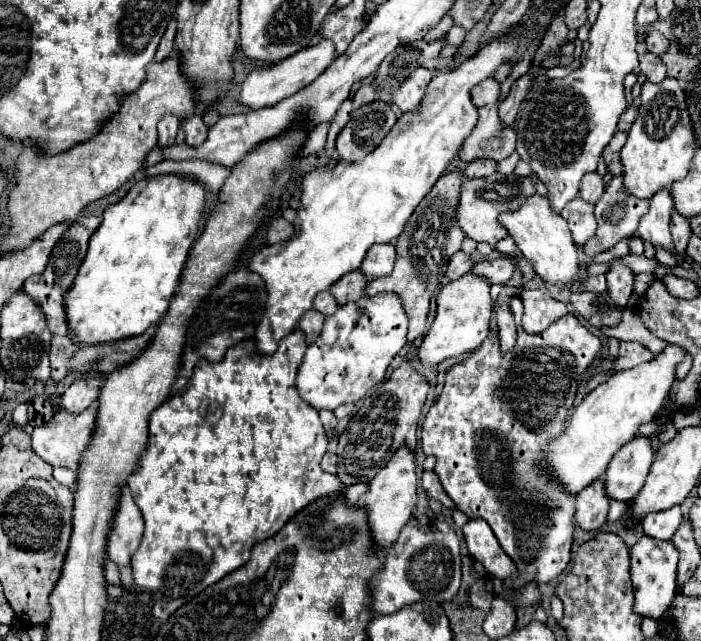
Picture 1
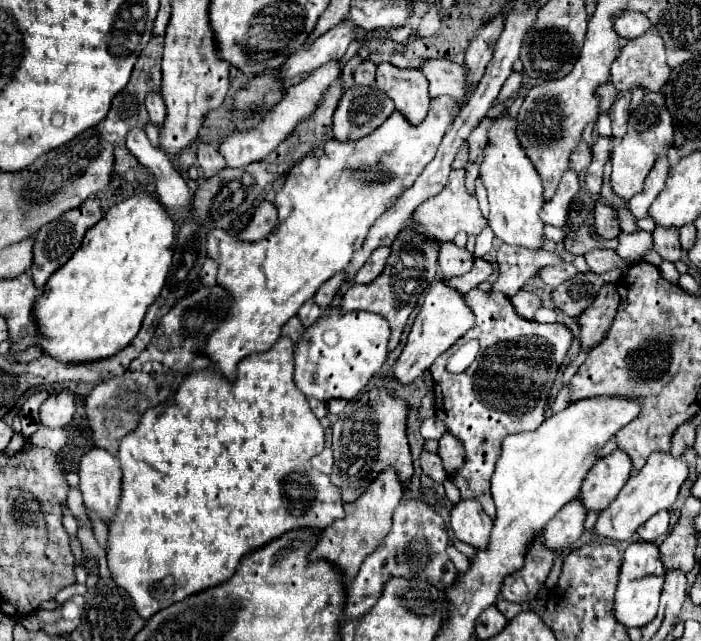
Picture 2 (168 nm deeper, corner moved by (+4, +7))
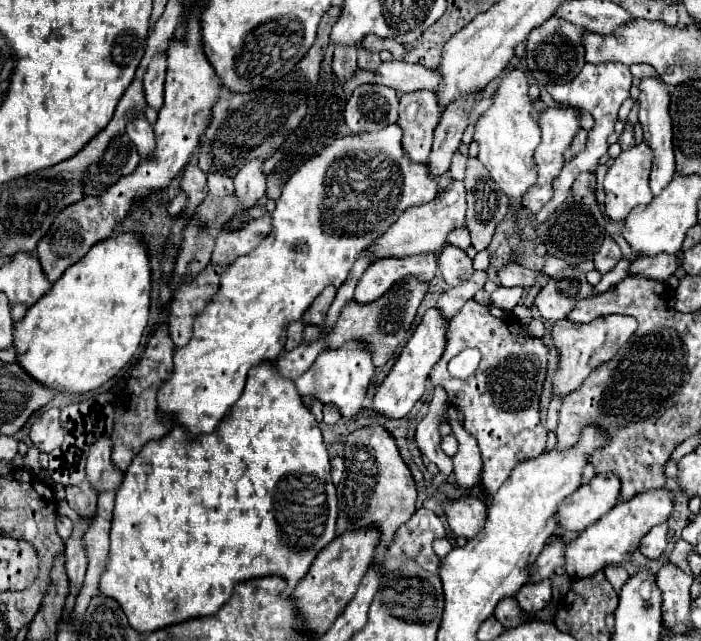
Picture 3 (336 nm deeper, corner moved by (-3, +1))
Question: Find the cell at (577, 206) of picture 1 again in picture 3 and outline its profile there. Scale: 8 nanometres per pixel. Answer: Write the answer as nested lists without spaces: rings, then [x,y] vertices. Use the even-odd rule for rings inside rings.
[[[606,62],[602,66],[584,64],[582,72],[572,82],[558,84],[558,86],[548,86],[548,92],[550,92],[550,96],[556,102],[564,102],[564,104],[572,104],[572,106],[578,106],[582,110],[588,110],[594,116],[594,128],[588,132],[586,148],[580,154],[576,154],[572,160],[564,162],[560,174],[554,178],[554,182],[552,182],[554,196],[552,196],[552,200],[546,206],[542,206],[542,210],[536,212],[536,222],[544,222],[558,206],[562,206],[562,202],[570,194],[570,186],[572,186],[576,174],[596,172],[598,170],[598,160],[608,152],[606,138],[614,132],[614,122],[618,118],[618,108],[630,96],[630,84],[632,84],[632,74],[630,74],[630,70],[628,70],[626,64]]]

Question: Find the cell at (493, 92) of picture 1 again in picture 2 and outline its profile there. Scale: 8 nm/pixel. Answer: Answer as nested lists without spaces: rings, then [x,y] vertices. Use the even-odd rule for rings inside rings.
[[[439,58],[439,60],[427,60],[421,66],[421,70],[429,80],[431,98],[443,94],[455,100],[467,98],[467,68],[463,64]]]

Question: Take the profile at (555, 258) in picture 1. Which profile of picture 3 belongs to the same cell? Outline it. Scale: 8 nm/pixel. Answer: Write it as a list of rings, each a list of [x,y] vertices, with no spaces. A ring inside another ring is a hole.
[[[512,66],[502,76],[492,96],[492,106],[476,122],[472,140],[478,144],[478,160],[488,168],[492,180],[510,198],[510,208],[516,212],[522,210],[522,194],[536,184],[536,166],[532,154],[540,142],[540,128],[538,114],[528,98],[528,80],[520,66]]]

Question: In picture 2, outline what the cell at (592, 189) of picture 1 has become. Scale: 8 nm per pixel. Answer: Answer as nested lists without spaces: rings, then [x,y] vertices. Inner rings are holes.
[[[581,140],[581,144],[577,146],[579,150],[575,150],[575,154],[571,154],[571,170],[575,170],[577,174],[587,170],[587,166],[591,164],[591,150],[587,148],[587,144]]]

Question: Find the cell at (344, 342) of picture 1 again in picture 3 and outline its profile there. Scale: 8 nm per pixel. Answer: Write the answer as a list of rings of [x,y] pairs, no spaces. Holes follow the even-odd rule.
[[[348,342],[340,350],[324,350],[308,372],[304,372],[294,384],[300,396],[318,396],[322,404],[332,404],[344,418],[352,418],[360,412],[366,398],[368,384],[374,376],[372,354],[366,344]]]

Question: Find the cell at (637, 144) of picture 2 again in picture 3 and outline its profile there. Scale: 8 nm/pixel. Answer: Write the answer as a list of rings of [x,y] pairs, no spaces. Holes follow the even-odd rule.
[[[646,142],[620,152],[620,156],[614,160],[614,164],[610,166],[604,182],[602,182],[602,190],[604,190],[604,214],[610,220],[624,220],[626,214],[638,206],[638,204],[648,204],[652,202],[654,194],[648,186],[648,176],[650,176],[650,166],[652,166],[652,152],[648,148]]]

